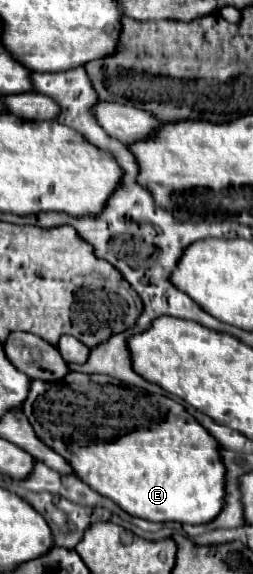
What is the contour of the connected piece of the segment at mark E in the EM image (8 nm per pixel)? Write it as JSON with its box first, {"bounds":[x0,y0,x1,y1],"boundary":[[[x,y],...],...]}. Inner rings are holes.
{"bounds":[23,371,227,525],"boundary":[[[71,371],[61,383],[33,381],[23,413],[37,437],[69,461],[75,475],[97,493],[115,501],[125,513],[155,523],[175,521],[203,525],[213,521],[225,507],[227,467],[215,437],[171,397],[147,393],[109,375]]]}

